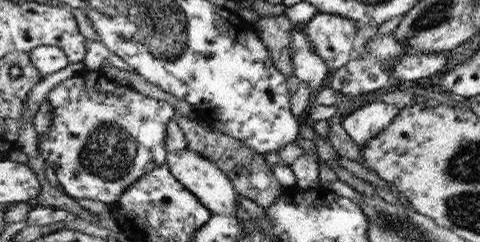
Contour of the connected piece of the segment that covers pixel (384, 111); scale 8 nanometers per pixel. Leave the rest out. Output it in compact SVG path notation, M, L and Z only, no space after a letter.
M374 99L355 107L339 121L346 134L349 134L358 146L364 146L381 130L386 129L398 112L398 106Z

